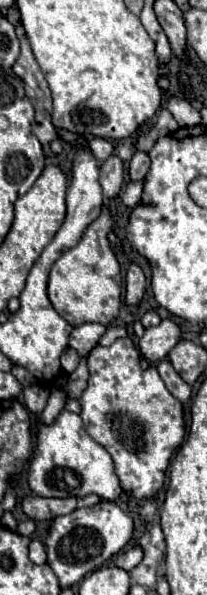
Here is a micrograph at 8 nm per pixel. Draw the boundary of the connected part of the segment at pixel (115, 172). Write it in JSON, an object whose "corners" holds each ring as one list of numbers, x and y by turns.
{"corners":[[109,156,99,168,99,184,103,188,105,198,113,198,119,194,123,184,123,162,119,156]]}

